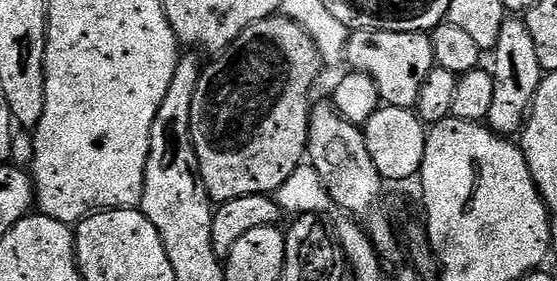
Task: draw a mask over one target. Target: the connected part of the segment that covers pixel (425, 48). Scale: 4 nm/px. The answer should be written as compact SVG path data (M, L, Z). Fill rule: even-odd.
M360 28L351 31L350 41L346 43L345 63L355 72L370 75L379 90L383 105L391 108L413 109L420 98L420 90L436 67L432 42L425 32L393 32Z

